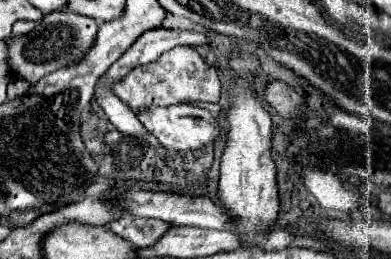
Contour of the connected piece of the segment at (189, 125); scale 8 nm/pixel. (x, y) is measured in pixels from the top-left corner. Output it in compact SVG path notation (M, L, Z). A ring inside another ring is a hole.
M170 106L170 108L144 108L140 112L140 122L148 128L148 132L152 132L160 144L168 150L202 150L208 144L214 144L220 140L222 128L216 120L216 116L204 108L198 106Z

